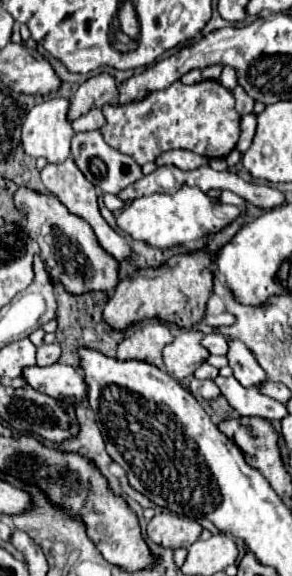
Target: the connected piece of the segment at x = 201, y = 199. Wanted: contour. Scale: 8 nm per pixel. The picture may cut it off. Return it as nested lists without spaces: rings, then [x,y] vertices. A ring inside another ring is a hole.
[[[184,186],[174,194],[152,194],[130,202],[128,208],[116,218],[118,226],[130,234],[134,240],[144,240],[158,248],[170,248],[176,244],[192,242],[204,238],[208,232],[218,232],[240,216],[240,208],[232,204],[222,204],[210,198],[206,192],[194,186]]]

